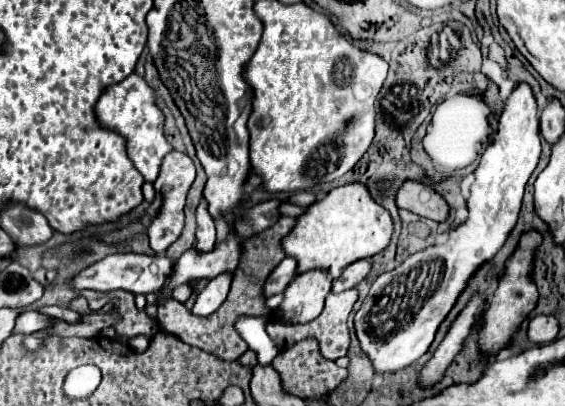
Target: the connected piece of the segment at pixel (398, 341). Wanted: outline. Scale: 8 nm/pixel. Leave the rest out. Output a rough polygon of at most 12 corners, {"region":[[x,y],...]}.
{"region":[[505,101],[449,241],[379,275],[355,333],[375,373],[427,353],[515,227],[537,101]]}

